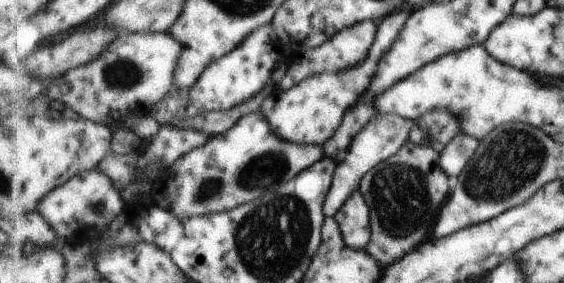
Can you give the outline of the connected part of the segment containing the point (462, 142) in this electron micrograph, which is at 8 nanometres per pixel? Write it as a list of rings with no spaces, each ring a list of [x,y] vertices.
[[[460,133],[448,146],[441,152],[441,166],[448,176],[457,178],[467,168],[469,162],[475,157],[479,149],[480,140],[466,133]]]

